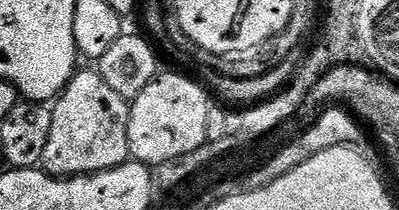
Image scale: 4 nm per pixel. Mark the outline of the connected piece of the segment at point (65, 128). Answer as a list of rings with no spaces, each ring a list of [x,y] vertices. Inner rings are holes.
[[[77,69],[52,106],[54,124],[50,124],[50,141],[40,161],[44,173],[56,178],[75,178],[78,174],[113,170],[129,161],[131,111],[129,99],[118,96],[118,92],[102,80],[99,69]]]

